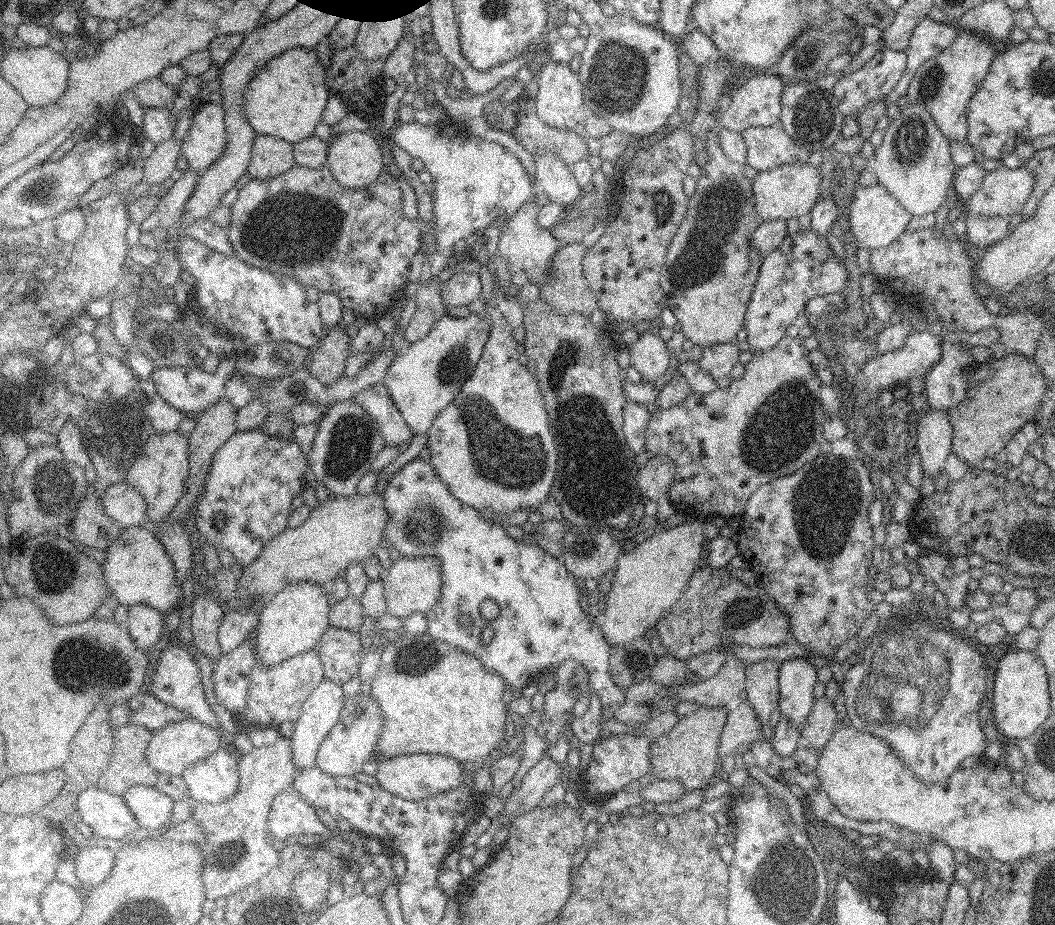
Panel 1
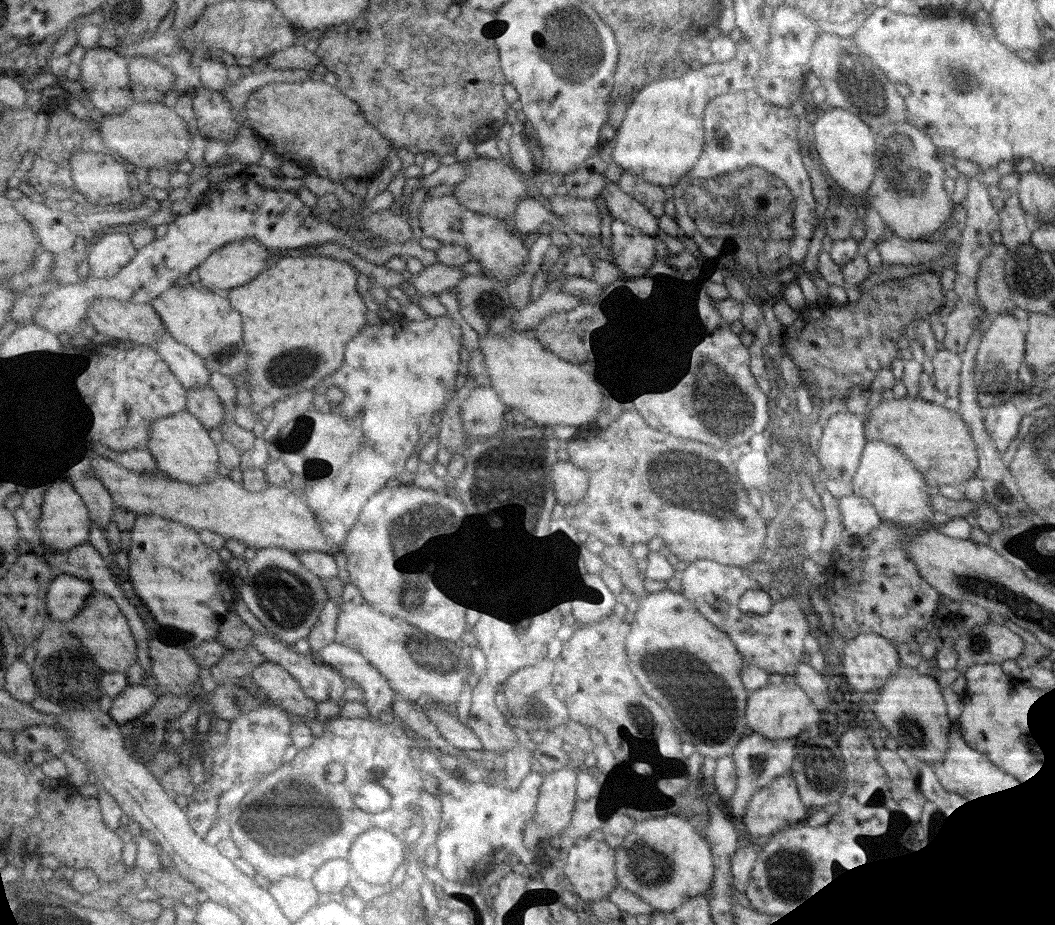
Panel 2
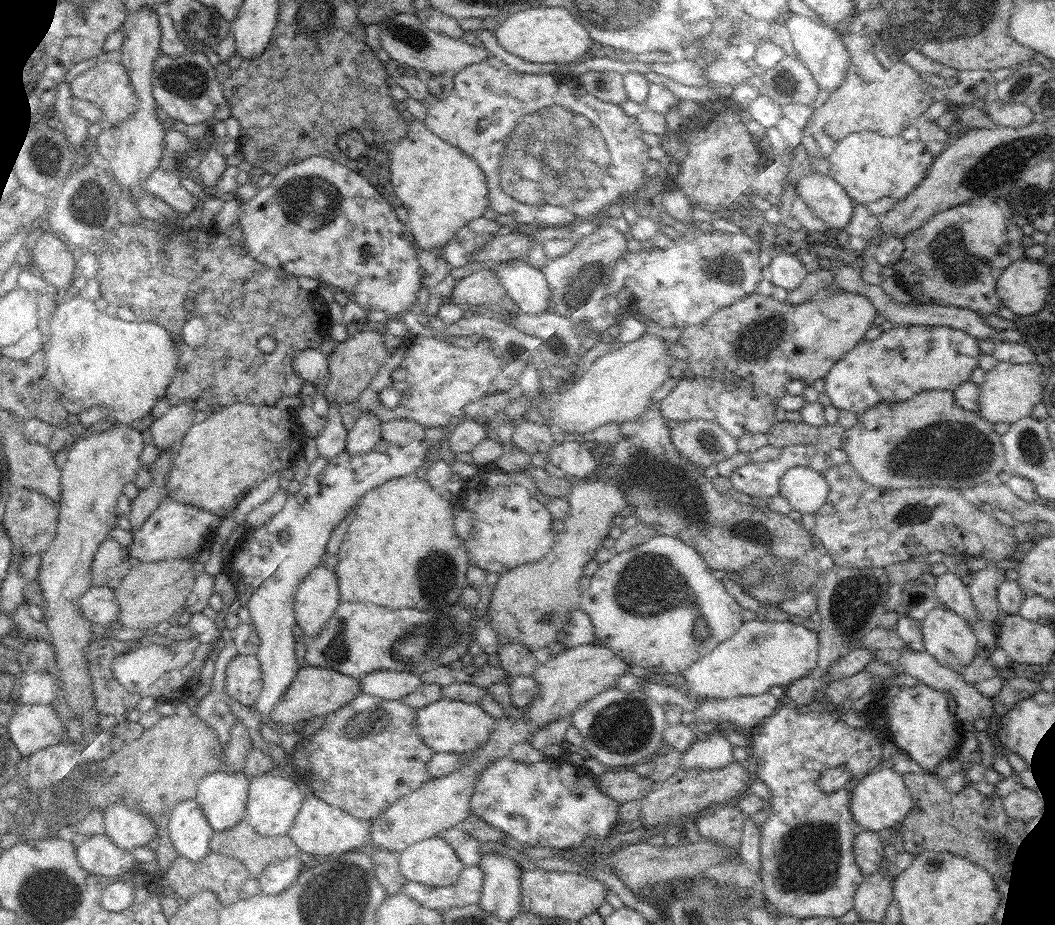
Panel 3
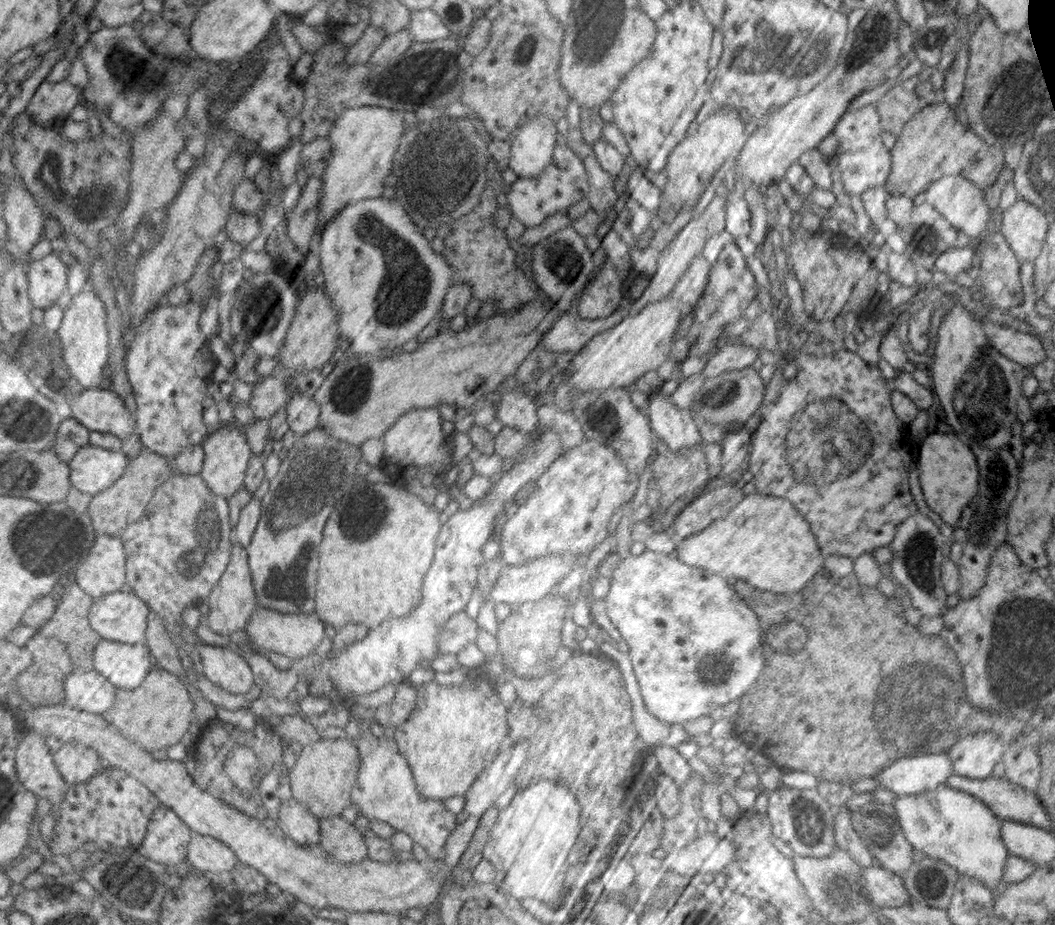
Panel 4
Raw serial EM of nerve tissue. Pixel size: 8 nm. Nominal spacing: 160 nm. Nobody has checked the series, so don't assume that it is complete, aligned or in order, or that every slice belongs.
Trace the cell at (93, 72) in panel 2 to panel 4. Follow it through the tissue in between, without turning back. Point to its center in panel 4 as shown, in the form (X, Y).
(296, 823)

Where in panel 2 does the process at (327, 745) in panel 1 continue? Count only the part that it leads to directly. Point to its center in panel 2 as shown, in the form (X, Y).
(206, 324)

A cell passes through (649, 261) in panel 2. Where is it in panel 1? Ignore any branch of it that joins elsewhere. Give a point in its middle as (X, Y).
(797, 678)

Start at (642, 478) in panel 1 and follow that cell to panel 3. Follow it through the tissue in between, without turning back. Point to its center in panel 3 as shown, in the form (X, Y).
(705, 442)

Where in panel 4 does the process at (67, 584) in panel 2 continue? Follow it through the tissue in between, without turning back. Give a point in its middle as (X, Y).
(101, 411)

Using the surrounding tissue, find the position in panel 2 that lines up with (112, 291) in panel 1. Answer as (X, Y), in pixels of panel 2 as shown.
(96, 813)

